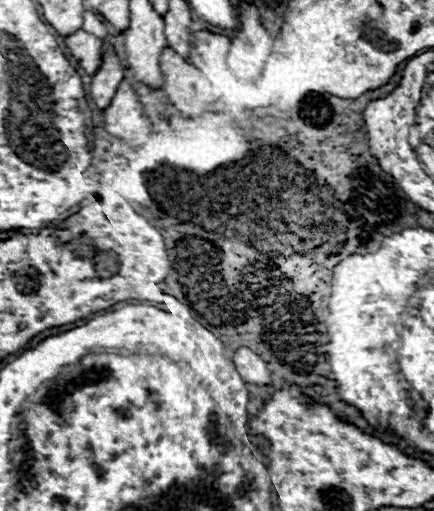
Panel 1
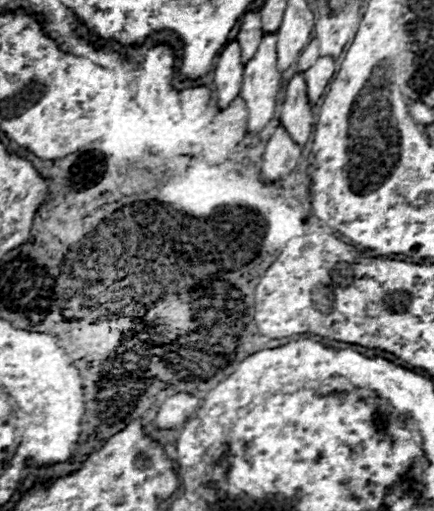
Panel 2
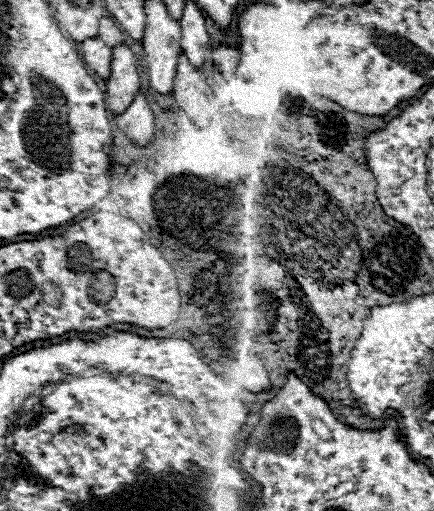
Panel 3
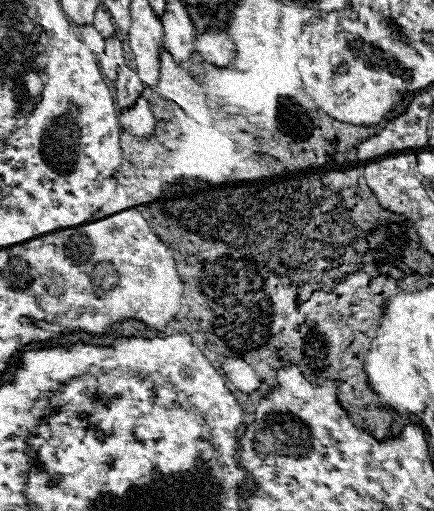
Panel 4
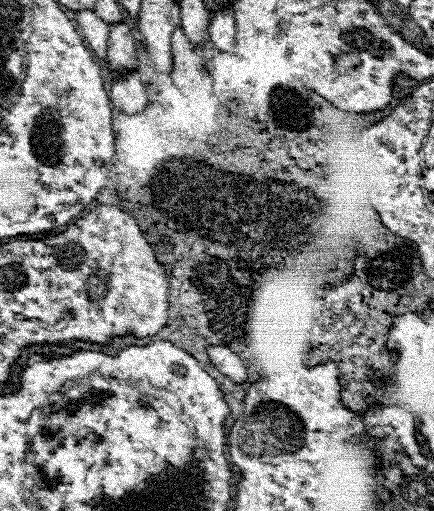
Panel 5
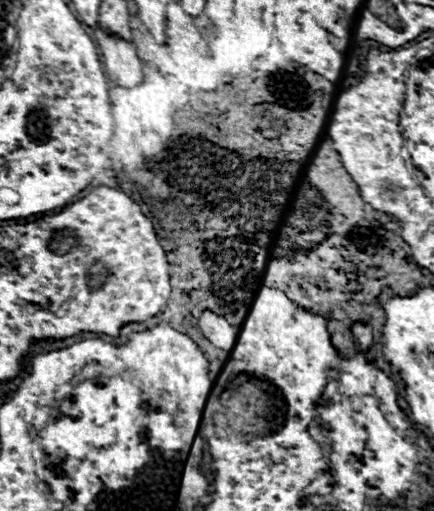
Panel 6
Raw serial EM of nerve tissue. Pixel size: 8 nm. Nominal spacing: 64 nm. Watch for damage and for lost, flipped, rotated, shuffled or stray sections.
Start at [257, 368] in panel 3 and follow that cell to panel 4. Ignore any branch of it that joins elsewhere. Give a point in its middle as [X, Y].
[240, 373]

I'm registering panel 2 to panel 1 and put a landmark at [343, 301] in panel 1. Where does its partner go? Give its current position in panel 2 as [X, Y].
[68, 367]

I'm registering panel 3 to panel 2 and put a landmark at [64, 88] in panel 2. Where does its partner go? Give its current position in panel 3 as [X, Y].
[364, 46]

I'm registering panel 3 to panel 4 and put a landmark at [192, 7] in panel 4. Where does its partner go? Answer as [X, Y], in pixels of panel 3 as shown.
[205, 3]

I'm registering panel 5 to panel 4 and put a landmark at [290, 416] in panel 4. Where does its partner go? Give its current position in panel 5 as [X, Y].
[283, 411]

